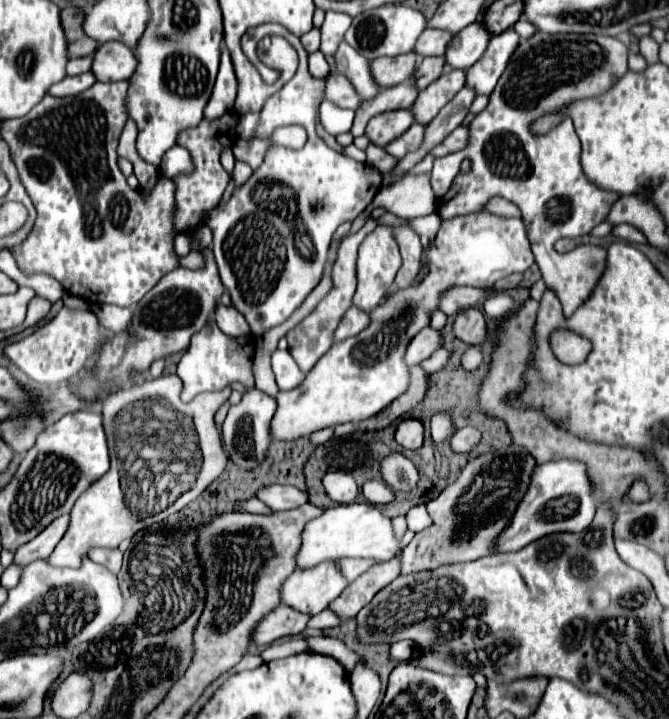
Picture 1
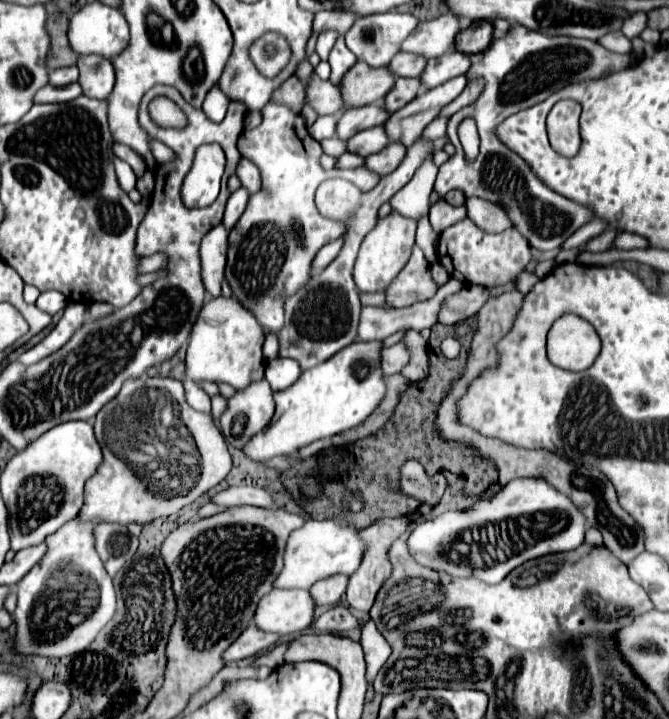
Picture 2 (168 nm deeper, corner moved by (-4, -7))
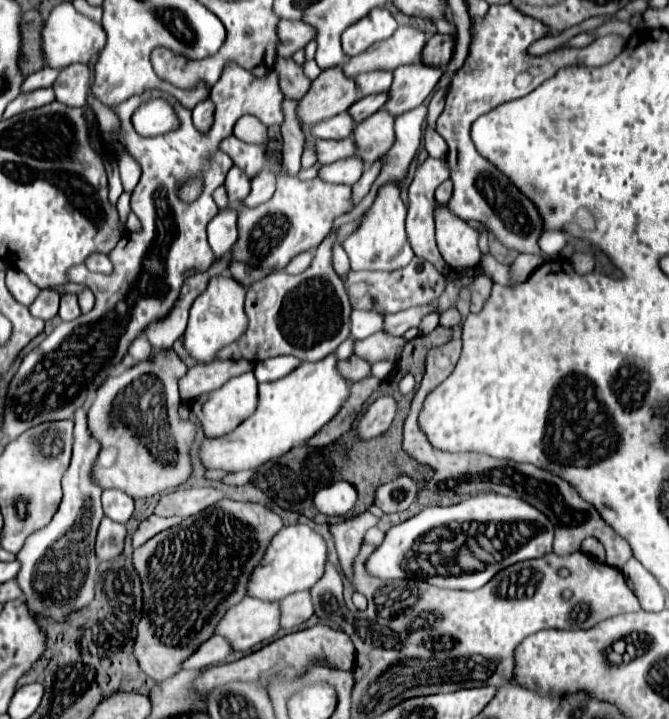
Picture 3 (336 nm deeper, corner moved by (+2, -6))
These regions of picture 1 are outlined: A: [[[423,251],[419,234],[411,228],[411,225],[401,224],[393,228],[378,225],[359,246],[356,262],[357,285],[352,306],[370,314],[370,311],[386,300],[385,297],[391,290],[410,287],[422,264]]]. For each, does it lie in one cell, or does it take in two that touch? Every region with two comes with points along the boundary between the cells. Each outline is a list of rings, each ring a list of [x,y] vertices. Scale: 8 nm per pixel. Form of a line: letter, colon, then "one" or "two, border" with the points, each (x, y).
A: two, border (392, 228), (392, 237), (398, 246), (401, 257), (401, 263), (393, 281), (394, 288)

